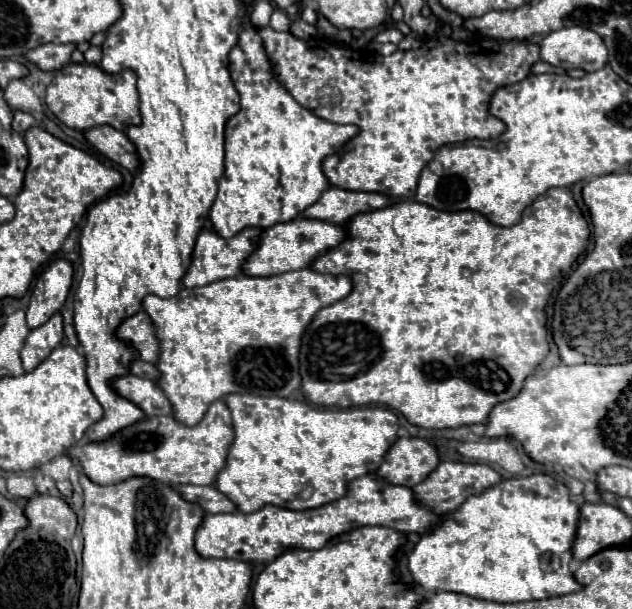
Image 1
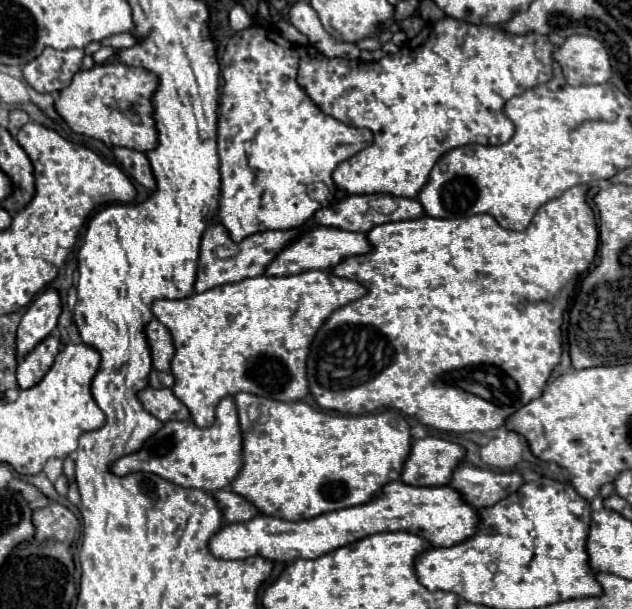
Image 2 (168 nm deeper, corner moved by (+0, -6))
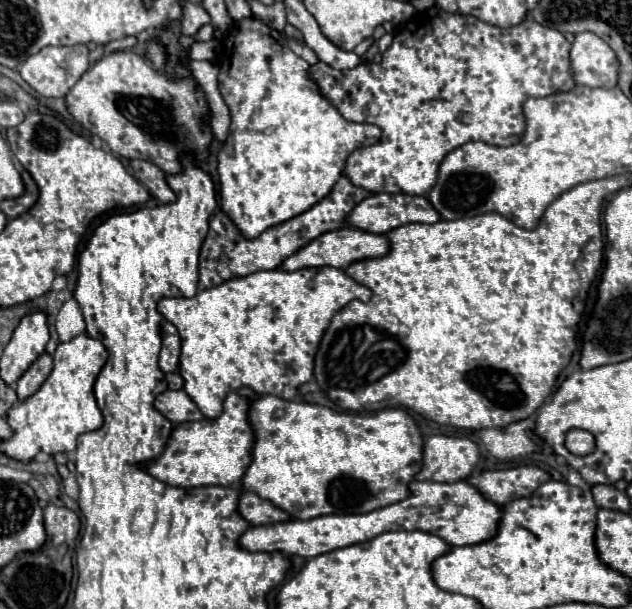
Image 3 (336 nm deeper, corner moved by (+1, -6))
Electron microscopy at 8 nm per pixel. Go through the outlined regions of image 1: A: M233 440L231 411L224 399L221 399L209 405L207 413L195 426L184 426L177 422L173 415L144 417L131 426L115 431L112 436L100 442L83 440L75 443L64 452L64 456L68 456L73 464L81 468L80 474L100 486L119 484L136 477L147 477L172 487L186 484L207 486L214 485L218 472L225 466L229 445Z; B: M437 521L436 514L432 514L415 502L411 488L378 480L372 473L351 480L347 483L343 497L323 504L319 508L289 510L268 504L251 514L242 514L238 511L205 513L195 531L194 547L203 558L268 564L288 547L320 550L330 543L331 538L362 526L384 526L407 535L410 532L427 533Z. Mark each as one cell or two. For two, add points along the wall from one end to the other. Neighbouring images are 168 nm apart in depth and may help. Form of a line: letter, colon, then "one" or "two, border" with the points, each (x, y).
A: one
B: one

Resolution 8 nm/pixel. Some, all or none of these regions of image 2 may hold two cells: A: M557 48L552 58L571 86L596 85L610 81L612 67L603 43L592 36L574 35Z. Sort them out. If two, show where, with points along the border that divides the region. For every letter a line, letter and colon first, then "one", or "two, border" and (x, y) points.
A: one

